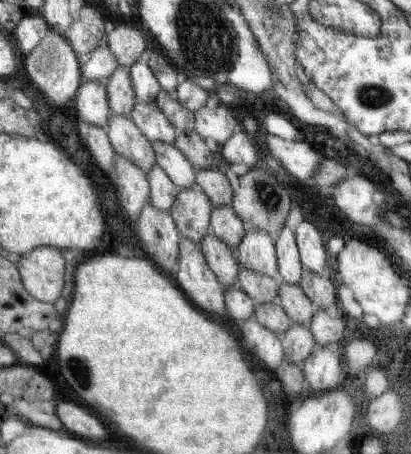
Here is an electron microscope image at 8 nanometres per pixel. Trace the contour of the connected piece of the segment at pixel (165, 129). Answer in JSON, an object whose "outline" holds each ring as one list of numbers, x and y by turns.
{"outline":[[155,100,147,104,137,102,130,116,149,142,162,140,165,144,174,144,179,131,166,119]]}

